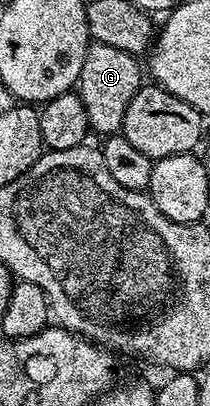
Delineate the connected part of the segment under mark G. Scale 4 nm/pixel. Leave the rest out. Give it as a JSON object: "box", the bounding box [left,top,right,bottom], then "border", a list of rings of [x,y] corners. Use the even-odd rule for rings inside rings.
{"box":[77,42,145,134],"border":[[[94,42],[87,45],[77,91],[85,106],[87,123],[92,133],[115,134],[122,129],[129,102],[133,102],[133,94],[137,94],[145,80],[145,76],[139,73],[139,63],[136,57],[125,54],[125,50]]]}

